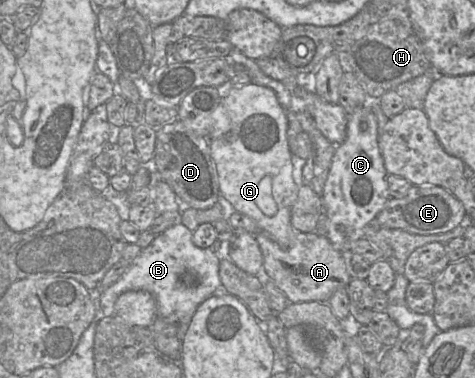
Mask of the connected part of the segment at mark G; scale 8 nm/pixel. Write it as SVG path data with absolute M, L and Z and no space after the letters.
M253 83L231 88L228 95L222 98L222 104L230 118L234 140L230 142L222 136L209 141L210 153L218 174L220 194L231 203L235 211L252 218L261 232L269 234L282 249L288 249L296 232L291 225L291 204L297 196L299 186L292 176L286 110L280 105L272 89Z

